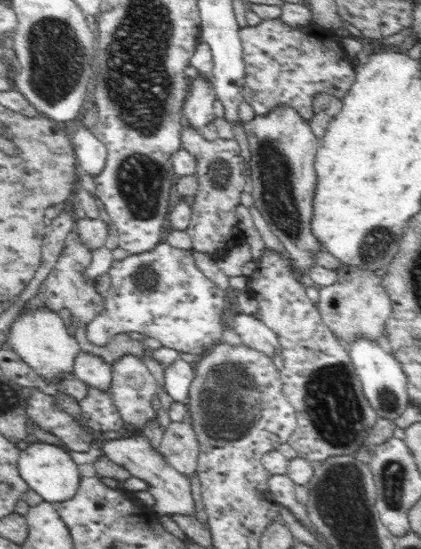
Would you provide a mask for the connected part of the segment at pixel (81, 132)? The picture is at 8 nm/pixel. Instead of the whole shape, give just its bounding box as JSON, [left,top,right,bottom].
[70,126,107,177]

